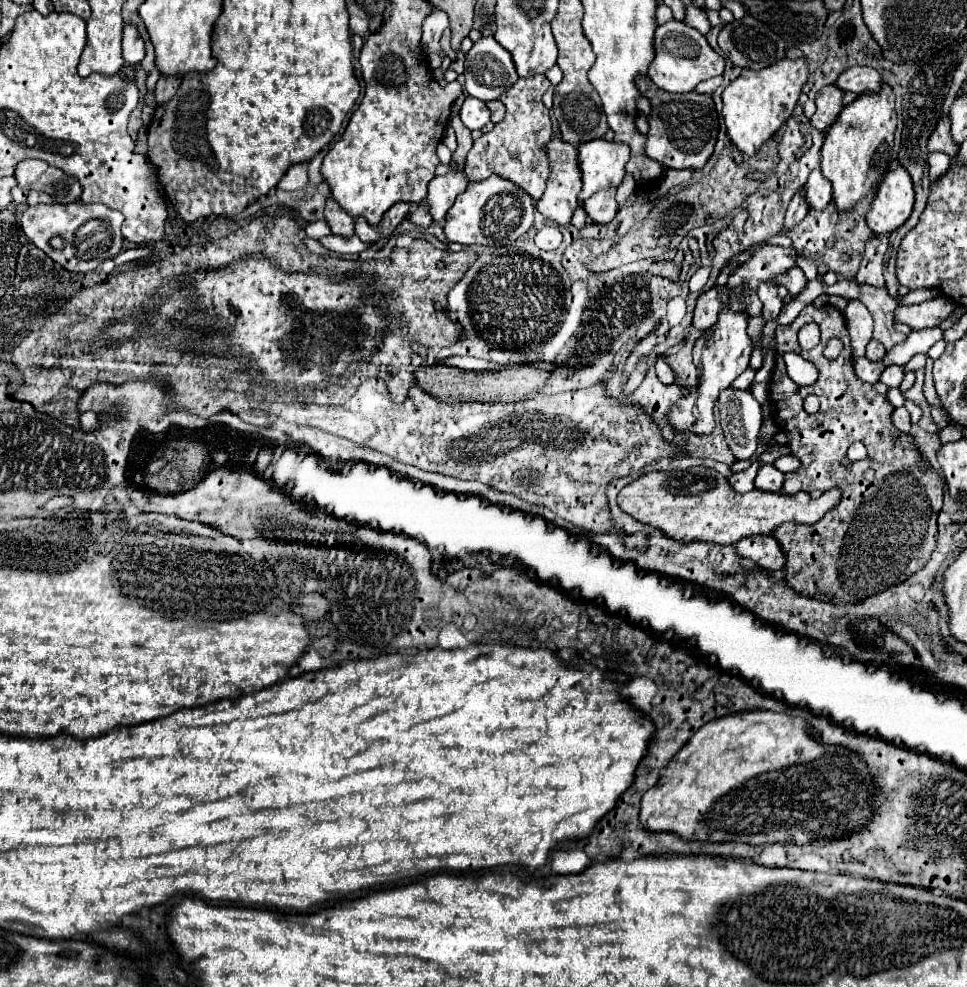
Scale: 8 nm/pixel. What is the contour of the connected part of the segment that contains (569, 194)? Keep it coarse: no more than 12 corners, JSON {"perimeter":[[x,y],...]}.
{"perimeter":[[552,137],[536,209],[570,225],[582,191],[576,147]]}

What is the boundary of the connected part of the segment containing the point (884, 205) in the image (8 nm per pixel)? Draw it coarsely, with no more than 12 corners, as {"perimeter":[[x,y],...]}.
{"perimeter":[[904,167],[886,173],[866,213],[874,233],[892,233],[914,207]]}

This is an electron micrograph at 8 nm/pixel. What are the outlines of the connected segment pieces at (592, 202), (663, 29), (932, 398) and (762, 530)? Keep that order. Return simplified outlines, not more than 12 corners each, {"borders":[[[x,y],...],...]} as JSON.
{"borders":[[[602,189],[582,203],[594,223],[618,213],[614,189]],[[660,25],[648,77],[688,93],[724,75],[724,59],[700,31]],[[928,357],[924,368],[924,397],[932,407],[944,411],[942,401],[932,385],[933,360]],[[654,471],[620,491],[634,519],[678,541],[734,545],[786,521],[818,523],[812,499],[738,493],[718,471]]]}

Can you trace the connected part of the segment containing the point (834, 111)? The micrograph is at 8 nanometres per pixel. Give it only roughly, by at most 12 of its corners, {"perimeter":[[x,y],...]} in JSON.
{"perimeter":[[834,83],[816,95],[810,119],[826,131],[844,109],[842,89]]}

